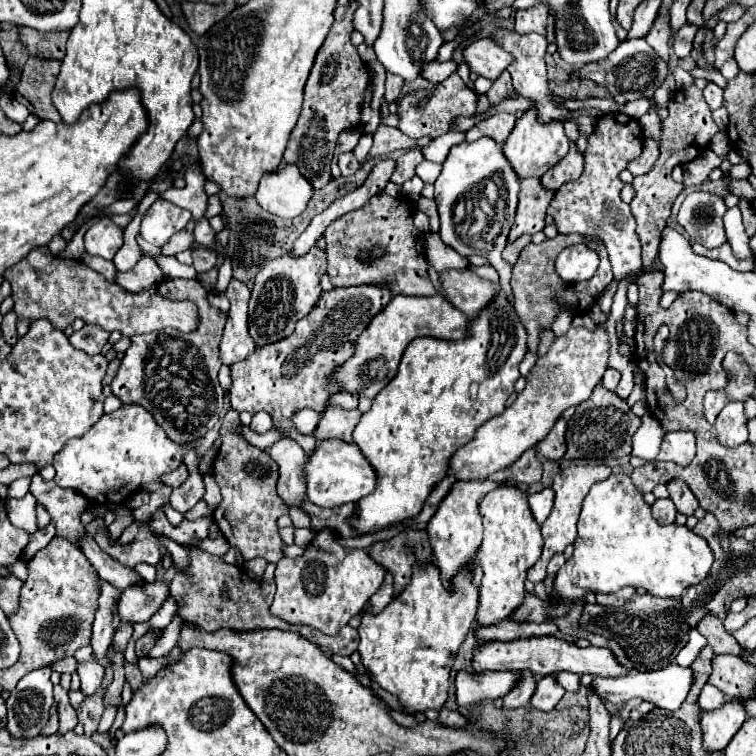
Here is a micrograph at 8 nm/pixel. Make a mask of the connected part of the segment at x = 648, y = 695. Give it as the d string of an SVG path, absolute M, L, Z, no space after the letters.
M675 662L669 664L667 668L663 670L657 670L657 672L629 672L627 676L623 678L595 678L591 688L607 702L613 702L613 704L623 704L631 698L643 698L643 700L649 700L653 702L657 708L663 708L663 710L679 710L681 704L685 702L689 690L691 690L691 682L693 682L693 670L691 668L681 668L677 666Z

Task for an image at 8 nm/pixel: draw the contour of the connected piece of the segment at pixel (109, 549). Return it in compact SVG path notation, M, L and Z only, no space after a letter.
M99 530L95 536L97 544L101 546L101 550L105 550L107 554L111 554L117 562L121 562L123 566L131 566L135 568L135 564L139 562L147 562L157 566L161 560L161 550L159 550L159 542L155 540L147 540L147 538L135 538L129 546L121 546L119 542L111 544L109 542L109 532L107 530Z

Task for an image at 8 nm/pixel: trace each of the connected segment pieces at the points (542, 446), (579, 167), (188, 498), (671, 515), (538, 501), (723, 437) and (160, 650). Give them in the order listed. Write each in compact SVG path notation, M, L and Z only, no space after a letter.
M559 418L555 422L555 426L551 428L551 432L547 434L547 438L543 438L537 444L537 452L541 456L545 456L547 460L561 460L565 450L567 450L567 444L565 444L565 420Z
M571 142L569 154L559 164L555 164L547 174L541 176L541 184L549 190L559 190L563 182L577 180L581 172L583 172L583 156L577 152L575 142Z
M189 450L183 458L183 462L187 464L189 468L189 478L171 492L171 498L169 498L169 504L179 510L181 514L185 514L189 508L193 508L201 498L203 498L203 492L205 492L205 486L203 486L203 476L197 472L197 454L193 450Z
M669 498L667 500L655 500L655 504L651 508L653 508L653 518L659 524L673 524L675 522L677 510Z
M543 488L541 492L529 496L529 508L533 512L533 518L537 520L537 524L543 524L547 520L547 516L551 514L553 508L553 490L551 488Z
M729 402L719 412L715 428L723 446L733 448L747 442L747 416L743 410L743 402Z
M179 616L173 618L173 622L163 630L162 637L158 640L154 648L151 649L151 658L158 658L165 656L171 651L175 642L177 642L177 636L179 636L179 628L181 628L183 620Z

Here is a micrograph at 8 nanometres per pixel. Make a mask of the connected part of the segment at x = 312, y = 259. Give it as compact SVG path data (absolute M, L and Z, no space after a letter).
M313 246L305 256L293 258L283 254L267 262L255 276L255 286L249 300L249 334L257 346L279 342L295 330L295 324L311 312L321 296L321 276L327 270L325 250Z

